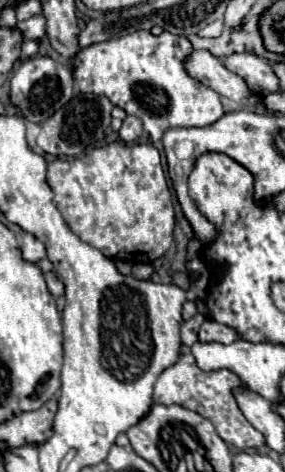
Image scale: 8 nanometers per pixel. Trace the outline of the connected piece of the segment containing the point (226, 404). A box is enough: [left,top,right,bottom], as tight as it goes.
[153,354,265,448]

